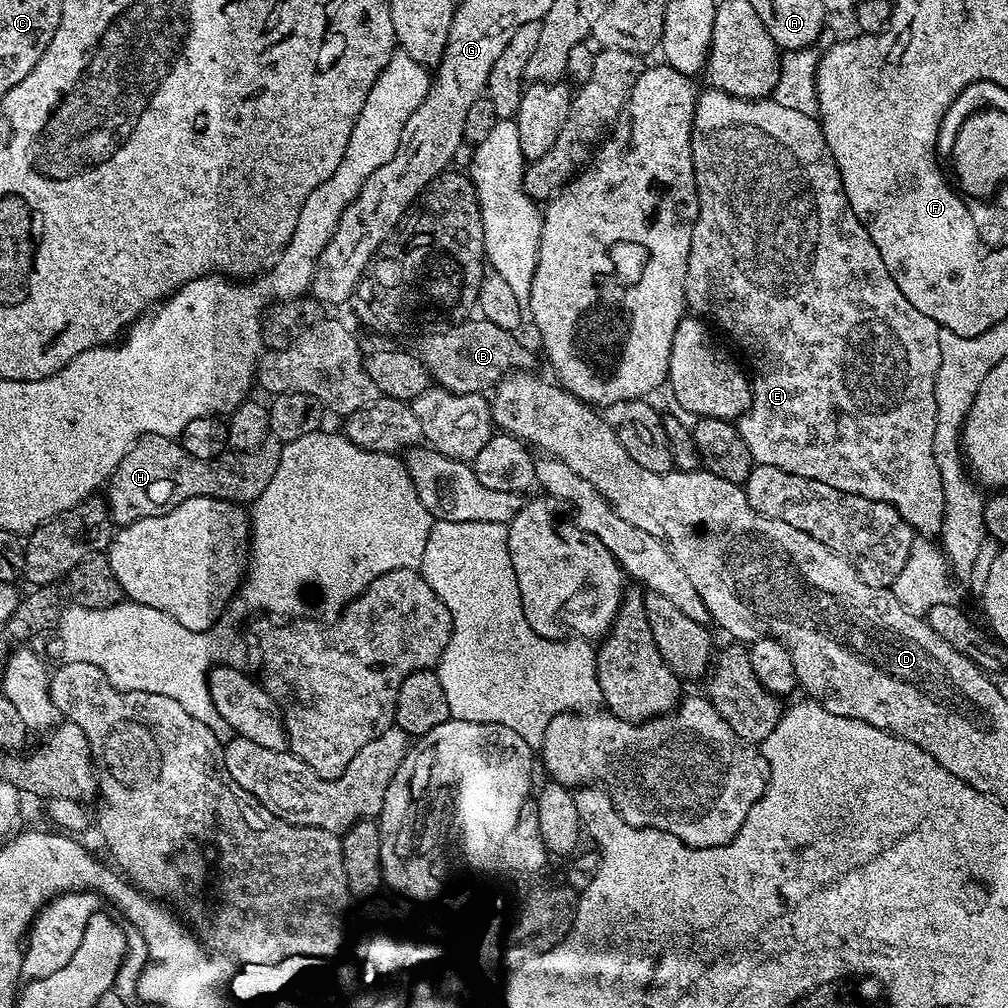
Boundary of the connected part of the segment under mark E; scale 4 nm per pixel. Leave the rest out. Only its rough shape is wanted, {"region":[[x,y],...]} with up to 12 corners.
{"region":[[696,97],[684,298],[756,464],[939,537],[940,325],[815,115]]}

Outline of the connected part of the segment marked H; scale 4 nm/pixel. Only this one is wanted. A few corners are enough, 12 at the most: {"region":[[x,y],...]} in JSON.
{"region":[[171,436],[138,437],[106,481],[116,526],[190,498],[251,505],[268,476],[228,476]]}

